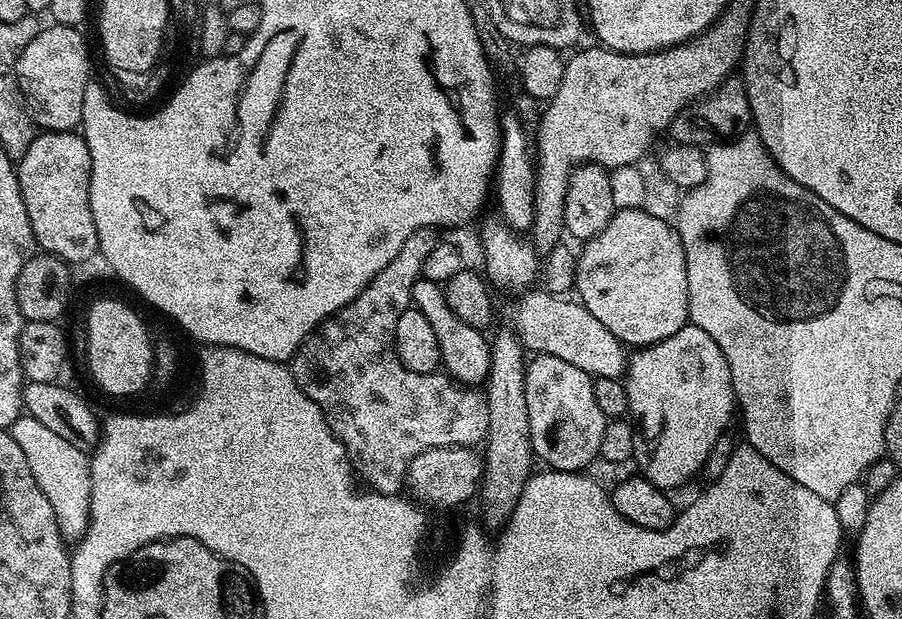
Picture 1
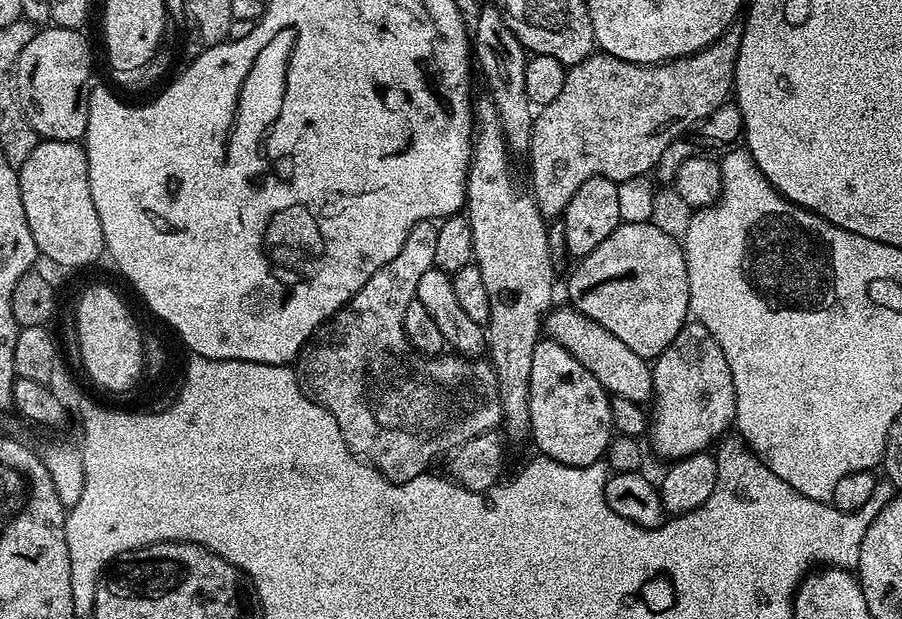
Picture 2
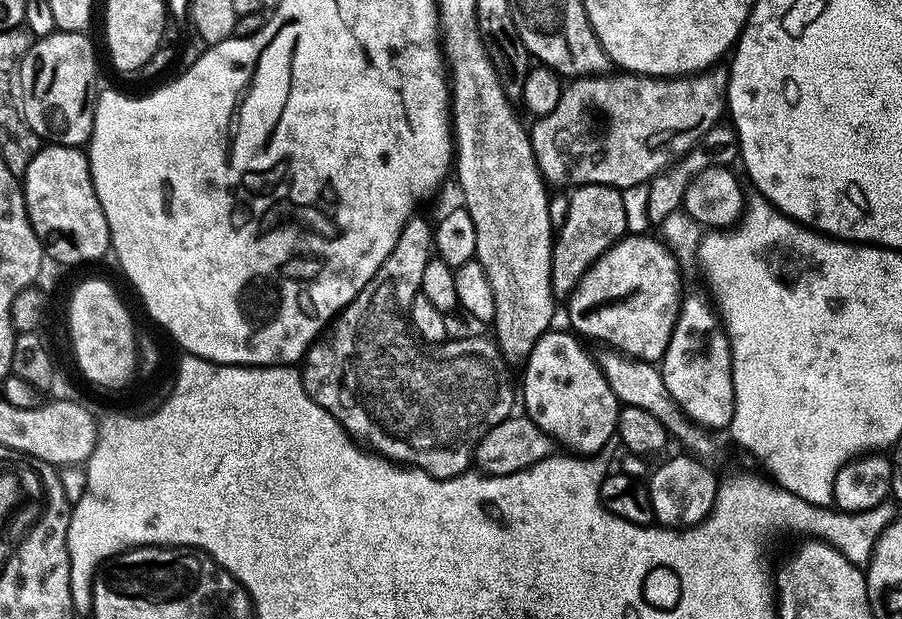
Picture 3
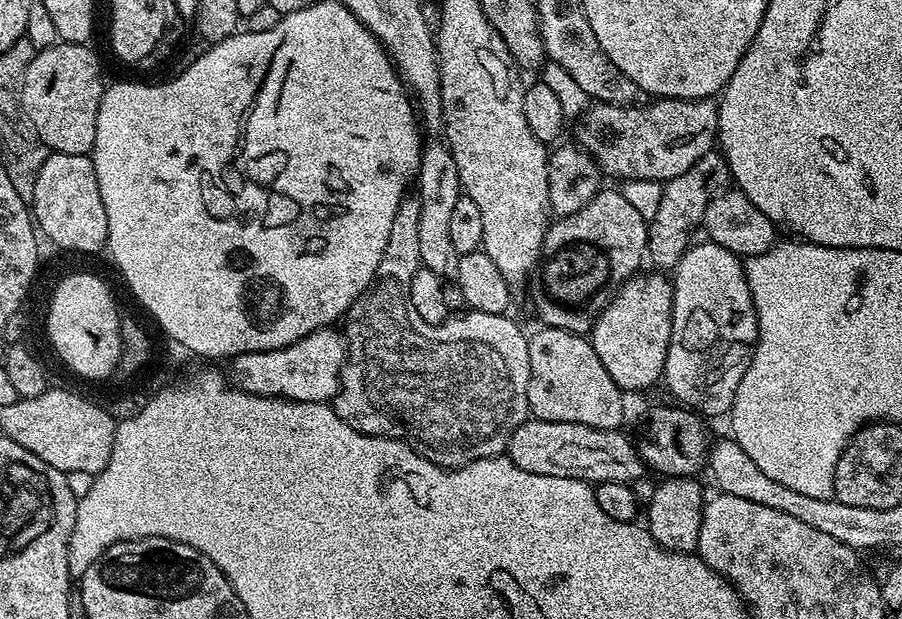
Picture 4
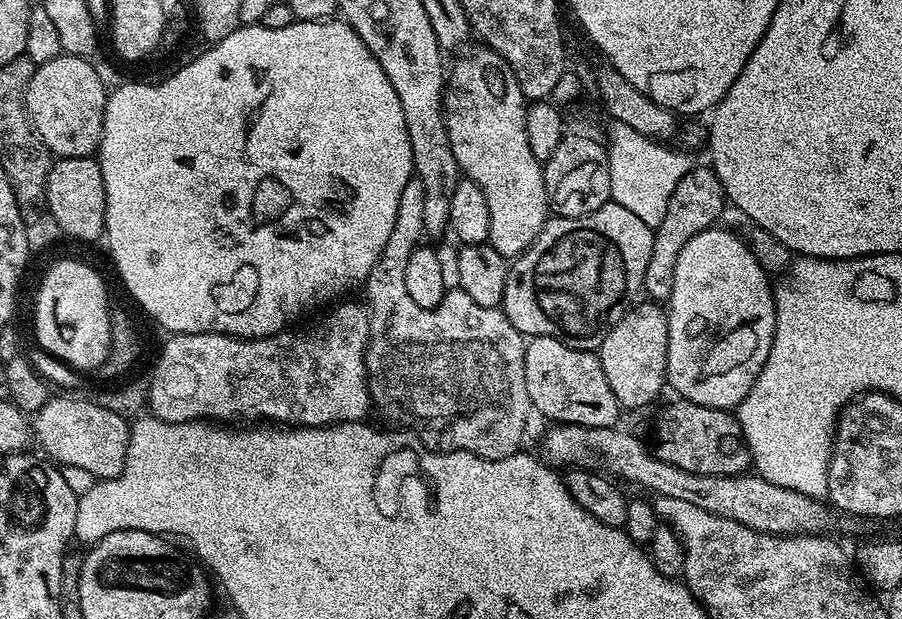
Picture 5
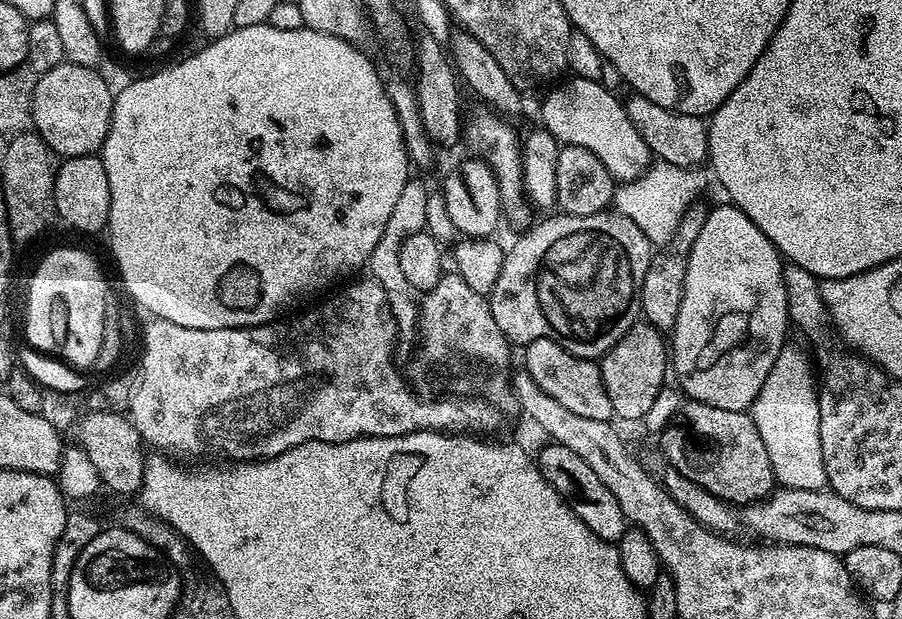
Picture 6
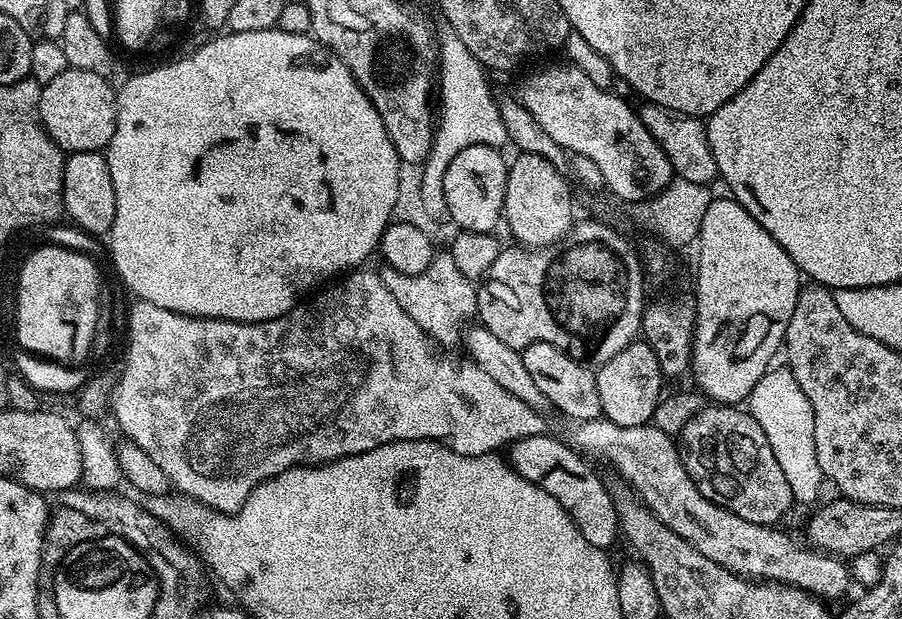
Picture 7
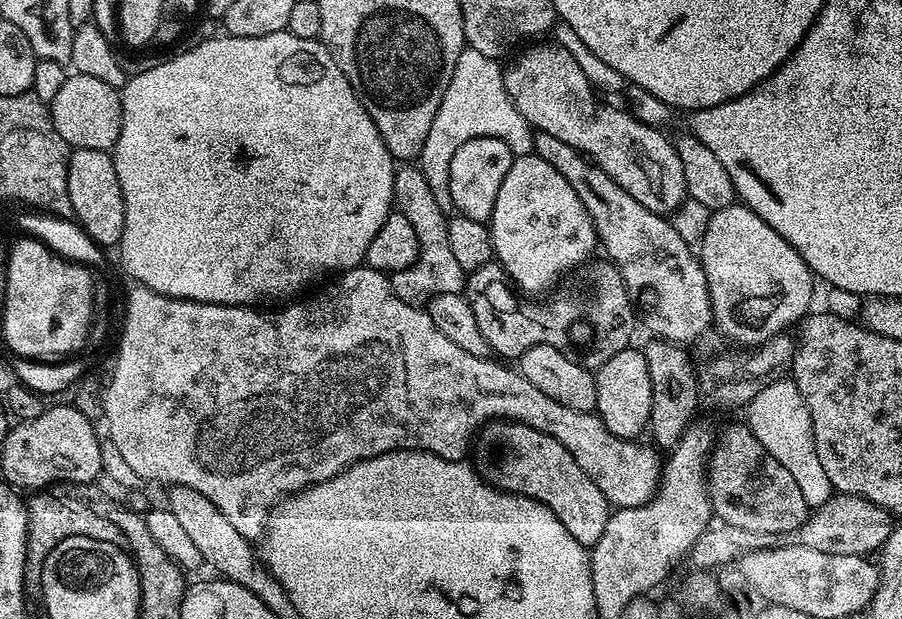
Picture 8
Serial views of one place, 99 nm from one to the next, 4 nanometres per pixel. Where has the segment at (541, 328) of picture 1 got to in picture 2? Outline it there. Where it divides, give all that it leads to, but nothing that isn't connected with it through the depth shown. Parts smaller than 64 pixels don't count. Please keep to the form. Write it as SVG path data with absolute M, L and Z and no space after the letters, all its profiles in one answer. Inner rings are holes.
M571 306L563 307L553 307L547 313L547 335L558 341L574 358L578 358L578 362L582 362L582 366L586 366L586 370L590 370L590 374L594 374L594 378L598 378L600 385L612 396L630 398L639 405L643 405L644 400L651 401L654 393L649 361L634 354L634 350L630 350L626 342L614 338L610 330L598 326L598 322L594 322L589 316L584 316Z

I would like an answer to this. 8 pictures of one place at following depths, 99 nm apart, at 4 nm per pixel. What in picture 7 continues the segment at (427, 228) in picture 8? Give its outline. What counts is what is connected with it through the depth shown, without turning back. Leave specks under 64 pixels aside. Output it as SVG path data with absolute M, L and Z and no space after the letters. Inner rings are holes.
M441 251L430 262L422 274L398 274L391 270L379 273L386 290L398 298L398 306L418 322L418 326L425 329L433 341L440 346L459 345L466 325L476 316L477 285L454 262L451 251Z

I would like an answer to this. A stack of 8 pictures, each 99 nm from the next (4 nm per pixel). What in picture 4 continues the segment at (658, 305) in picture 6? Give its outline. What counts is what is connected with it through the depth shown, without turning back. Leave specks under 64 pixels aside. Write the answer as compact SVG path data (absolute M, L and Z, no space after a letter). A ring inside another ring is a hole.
M713 150L707 152L702 158L698 158L698 162L694 162L694 166L690 166L690 170L678 174L673 180L667 181L667 183L661 187L658 210L648 225L648 251L646 253L647 259L649 261L653 260L653 262L657 264L653 264L657 269L675 269L677 262L684 257L684 253L687 252L690 247L688 235L690 235L695 228L699 229L701 227L704 219L704 207L708 205L708 201L711 200L713 196L725 191L725 189L729 187L729 184L730 173L728 163L725 162L723 155L721 155L719 151Z

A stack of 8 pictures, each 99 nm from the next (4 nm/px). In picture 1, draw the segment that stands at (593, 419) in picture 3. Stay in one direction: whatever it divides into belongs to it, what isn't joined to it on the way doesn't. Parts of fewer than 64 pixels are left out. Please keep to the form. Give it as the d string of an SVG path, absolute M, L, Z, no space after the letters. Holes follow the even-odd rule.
M536 354L524 370L526 414L530 414L532 450L545 460L549 469L558 472L580 472L599 457L606 418L594 399L593 377L562 362L562 358Z

